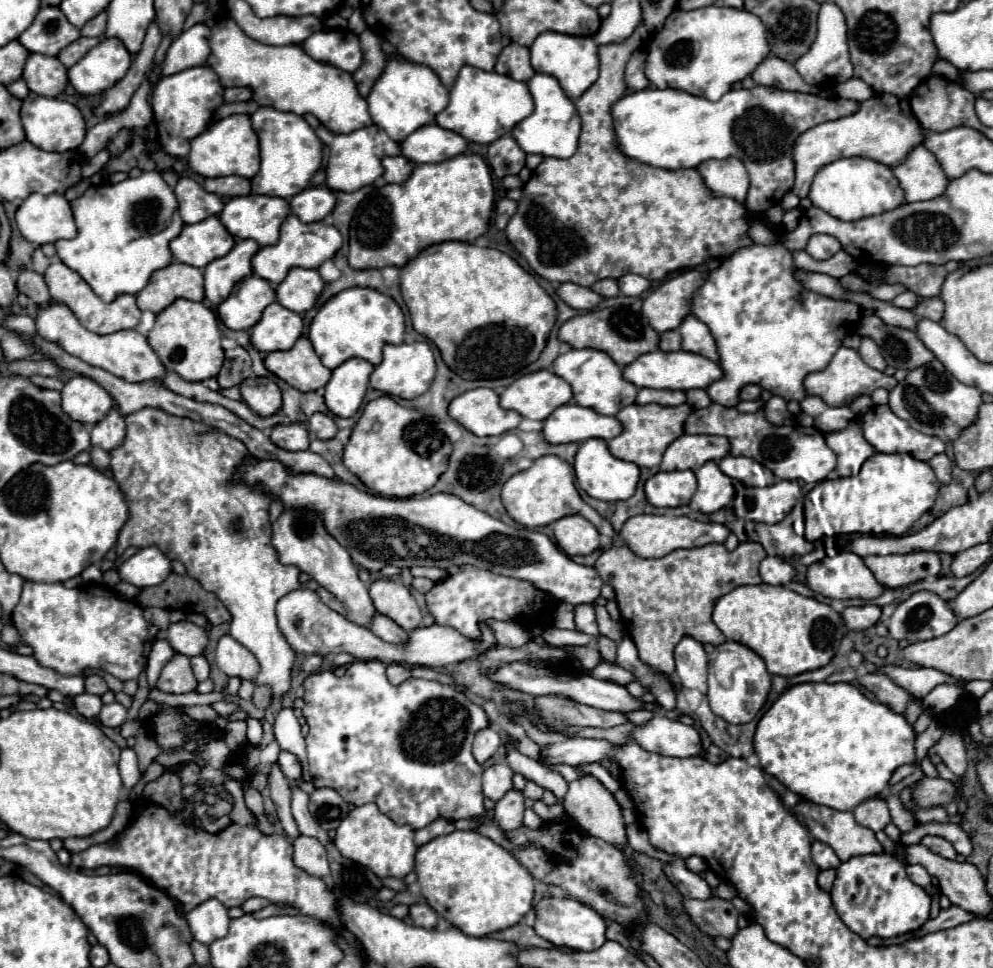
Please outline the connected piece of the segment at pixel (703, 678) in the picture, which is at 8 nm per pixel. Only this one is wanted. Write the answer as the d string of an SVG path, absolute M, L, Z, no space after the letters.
M683 637L675 647L675 665L679 683L685 689L697 689L703 695L707 693L707 653L699 641Z

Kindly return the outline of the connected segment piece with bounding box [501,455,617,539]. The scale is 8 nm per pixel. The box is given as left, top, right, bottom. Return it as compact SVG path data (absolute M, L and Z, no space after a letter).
M555 455L539 457L537 461L533 461L533 465L527 471L515 473L503 485L501 501L503 501L509 517L513 517L519 525L529 527L529 529L549 525L549 523L565 517L565 515L581 515L581 517L589 519L599 529L601 535L607 535L611 539L617 537L615 531L611 529L611 525L607 523L607 519L603 519L599 513L595 513L595 509L591 509L577 493L575 481L573 481L573 467Z

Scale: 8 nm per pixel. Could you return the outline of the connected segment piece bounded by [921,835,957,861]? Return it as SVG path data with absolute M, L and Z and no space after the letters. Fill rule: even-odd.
M925 835L923 839L921 839L921 843L923 845L927 845L933 853L937 853L937 855L941 855L941 857L945 857L945 859L955 859L957 857L957 853L955 853L955 849L953 849L953 845L949 843L949 841L945 841L943 837L935 837L935 835Z

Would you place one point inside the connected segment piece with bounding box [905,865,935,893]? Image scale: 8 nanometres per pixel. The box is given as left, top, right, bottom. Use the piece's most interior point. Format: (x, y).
(917, 874)

